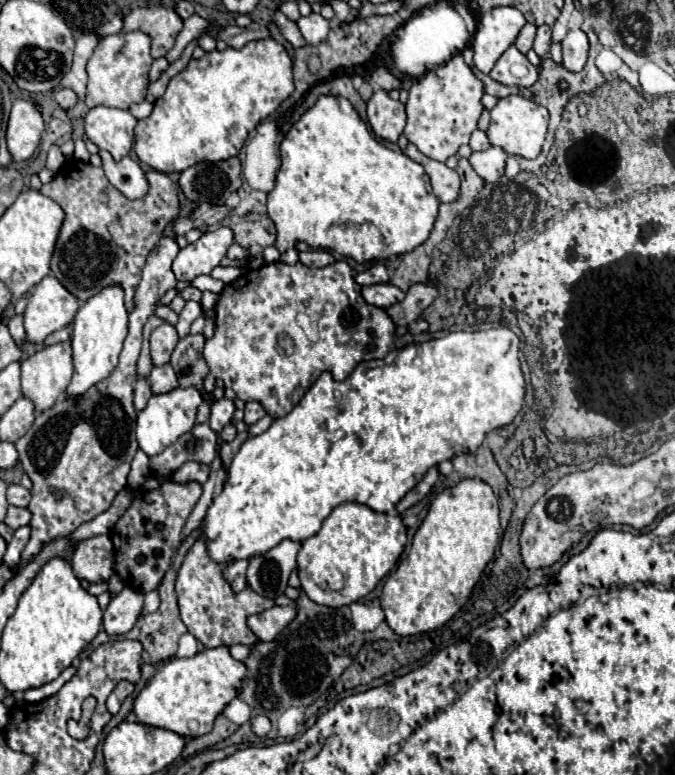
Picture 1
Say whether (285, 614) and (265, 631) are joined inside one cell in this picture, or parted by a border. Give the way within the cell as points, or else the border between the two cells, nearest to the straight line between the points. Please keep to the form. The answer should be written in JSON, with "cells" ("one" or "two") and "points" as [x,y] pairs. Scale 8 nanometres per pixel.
{"cells":"one","points":[[277,626]]}

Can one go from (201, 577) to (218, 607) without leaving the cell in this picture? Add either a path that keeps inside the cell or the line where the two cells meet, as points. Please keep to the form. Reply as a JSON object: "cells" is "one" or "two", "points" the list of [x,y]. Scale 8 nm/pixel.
{"cells":"one","points":[[213,590]]}

